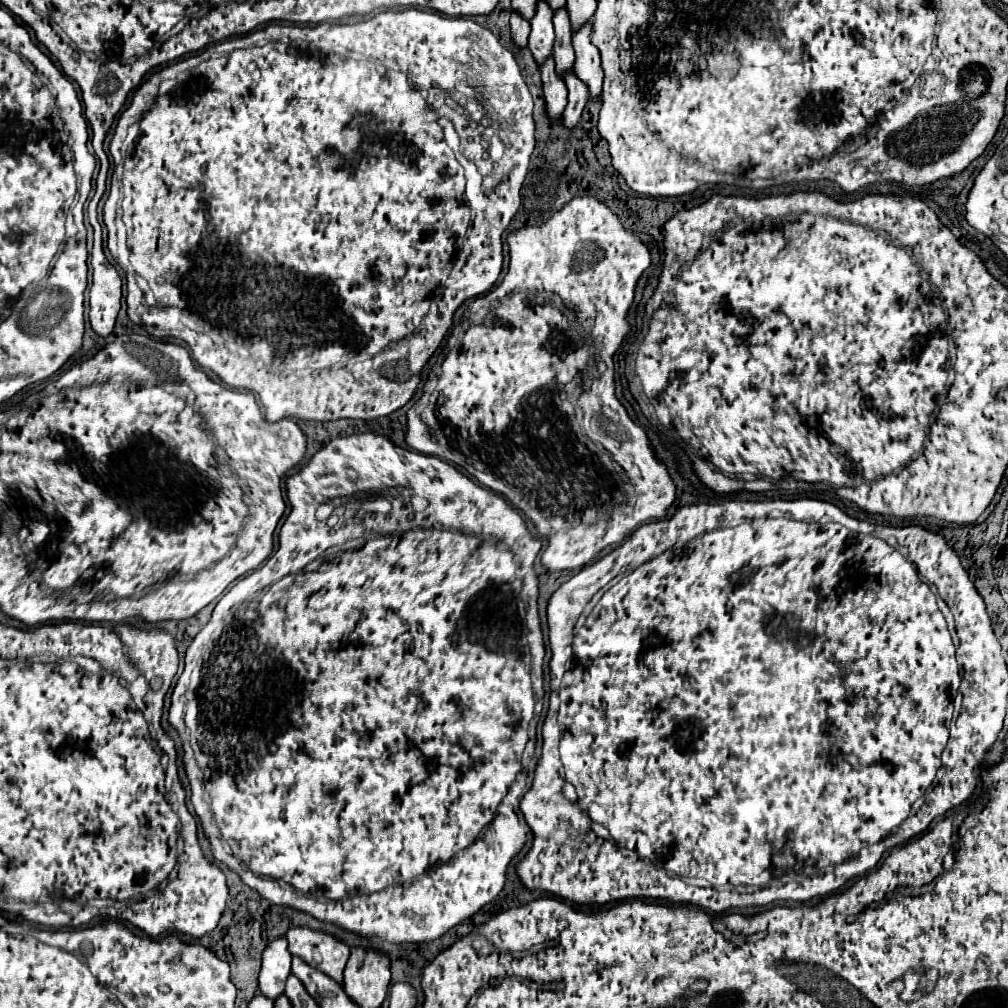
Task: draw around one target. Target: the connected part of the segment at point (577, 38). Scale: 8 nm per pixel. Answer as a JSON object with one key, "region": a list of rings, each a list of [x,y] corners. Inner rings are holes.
{"region":[[[586,22],[572,34],[572,44],[576,52],[574,72],[576,76],[588,84],[590,96],[598,96],[602,92],[602,66],[600,66],[600,50],[592,44],[592,22]]]}

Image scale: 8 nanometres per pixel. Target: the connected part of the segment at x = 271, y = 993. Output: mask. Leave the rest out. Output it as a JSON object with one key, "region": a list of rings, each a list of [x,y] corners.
{"region":[[[280,936],[272,940],[266,950],[262,952],[262,970],[260,970],[260,992],[268,998],[276,998],[284,992],[286,976],[290,974],[290,960],[288,954],[288,940],[286,936]]]}

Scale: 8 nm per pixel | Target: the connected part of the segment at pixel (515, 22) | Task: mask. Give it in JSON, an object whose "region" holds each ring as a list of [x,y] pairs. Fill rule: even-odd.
{"region":[[[512,10],[512,18],[510,18],[510,28],[512,28],[512,36],[514,42],[524,48],[528,44],[528,34],[530,34],[530,22],[526,18],[520,18],[520,14],[516,14],[516,10]]]}

